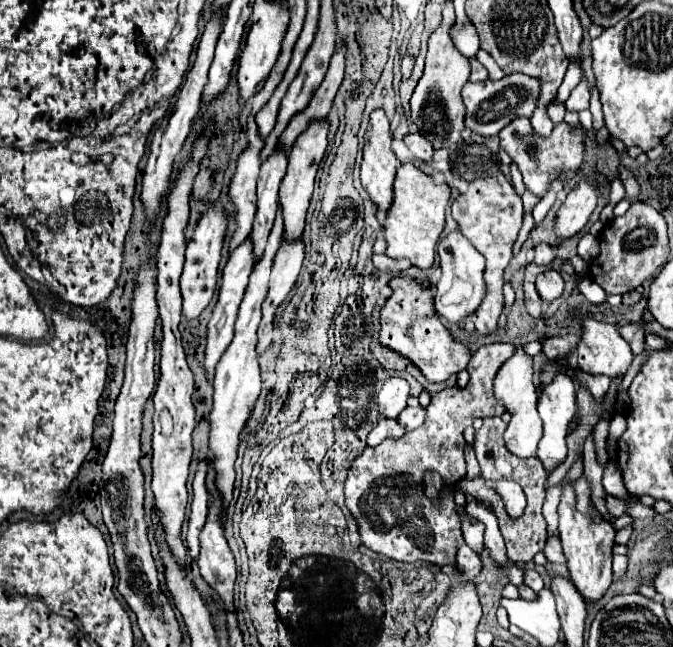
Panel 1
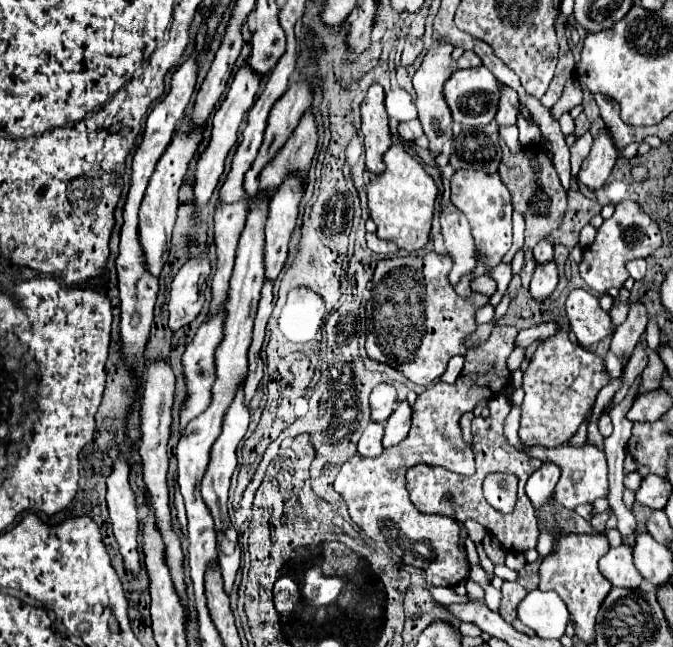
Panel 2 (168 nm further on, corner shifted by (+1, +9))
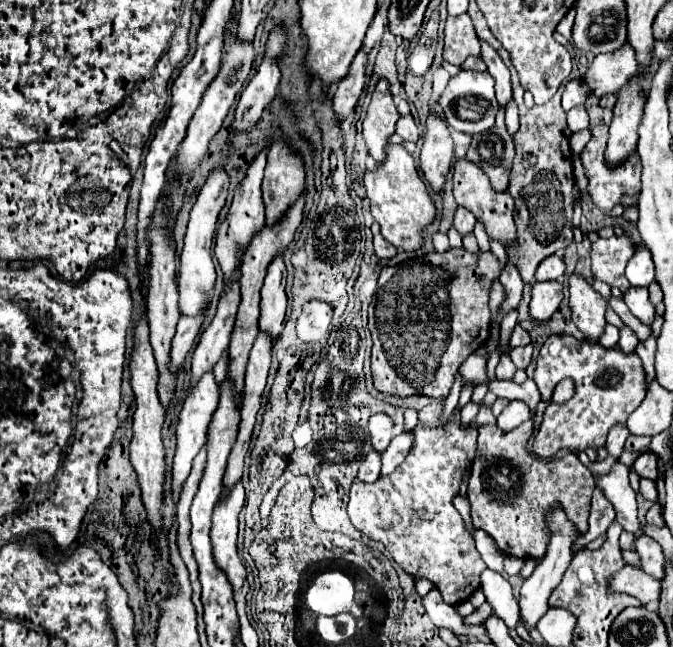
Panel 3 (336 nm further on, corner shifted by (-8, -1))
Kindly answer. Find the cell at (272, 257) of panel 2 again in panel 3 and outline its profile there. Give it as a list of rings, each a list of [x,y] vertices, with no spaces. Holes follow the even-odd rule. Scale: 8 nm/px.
[[[278,254],[274,262],[268,266],[268,274],[262,286],[262,302],[260,302],[260,330],[270,332],[274,338],[284,328],[284,314],[286,314],[286,266],[284,256]]]

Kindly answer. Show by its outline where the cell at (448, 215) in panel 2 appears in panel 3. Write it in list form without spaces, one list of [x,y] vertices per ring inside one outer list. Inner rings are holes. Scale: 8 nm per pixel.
[[[458,208],[456,210],[456,216],[454,216],[454,228],[458,230],[458,234],[464,238],[468,236],[470,232],[474,232],[474,224],[476,224],[476,218],[468,214],[466,208]]]

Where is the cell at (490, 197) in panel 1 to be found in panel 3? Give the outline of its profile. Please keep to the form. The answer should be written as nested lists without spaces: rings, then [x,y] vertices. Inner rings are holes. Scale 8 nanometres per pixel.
[[[458,160],[454,164],[454,198],[456,204],[470,210],[476,220],[480,220],[486,228],[490,240],[498,240],[504,248],[516,244],[516,224],[514,224],[514,198],[506,192],[496,192],[486,178],[486,174],[468,160]]]

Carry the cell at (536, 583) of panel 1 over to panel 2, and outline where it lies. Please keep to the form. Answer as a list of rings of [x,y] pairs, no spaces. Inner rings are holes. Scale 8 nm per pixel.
[[[507,552],[507,558],[505,558],[505,566],[511,568],[511,570],[521,570],[525,566],[525,558],[521,552]]]

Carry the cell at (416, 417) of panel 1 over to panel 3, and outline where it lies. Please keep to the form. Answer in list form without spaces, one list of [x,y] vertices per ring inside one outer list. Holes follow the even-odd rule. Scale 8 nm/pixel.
[[[402,432],[396,438],[392,438],[386,452],[382,452],[382,474],[388,474],[396,466],[400,466],[404,462],[404,458],[408,456],[412,444],[414,444],[414,434],[412,432]]]

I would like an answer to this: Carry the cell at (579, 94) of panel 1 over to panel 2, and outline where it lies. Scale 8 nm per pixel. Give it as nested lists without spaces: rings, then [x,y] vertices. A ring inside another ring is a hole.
[[[571,78],[571,80],[565,84],[565,92],[563,92],[563,96],[559,98],[559,102],[551,108],[551,116],[553,116],[555,120],[559,120],[561,114],[565,114],[565,112],[569,112],[573,106],[581,104],[581,100],[583,100],[581,86]]]

